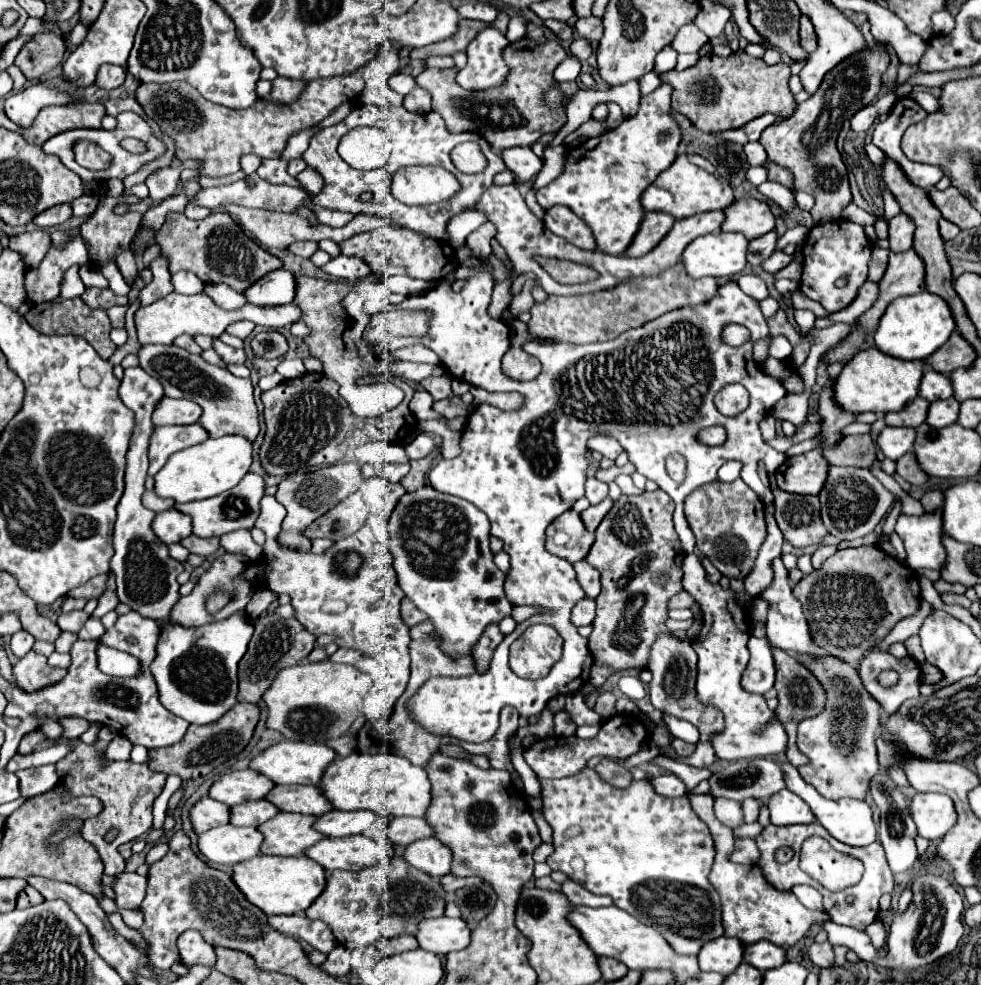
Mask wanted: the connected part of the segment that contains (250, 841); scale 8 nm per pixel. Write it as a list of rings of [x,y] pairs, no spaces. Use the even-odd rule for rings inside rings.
[[[226,824],[200,834],[198,850],[212,864],[234,866],[242,860],[258,856],[262,840],[264,836],[258,828],[236,828]]]

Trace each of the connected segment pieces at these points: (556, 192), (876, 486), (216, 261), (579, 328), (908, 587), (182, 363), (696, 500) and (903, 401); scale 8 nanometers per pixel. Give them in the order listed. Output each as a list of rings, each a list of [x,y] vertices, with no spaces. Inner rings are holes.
[[[662,84],[640,100],[640,110],[634,118],[626,118],[618,128],[570,150],[562,174],[536,192],[536,200],[544,210],[554,204],[572,208],[588,224],[596,246],[606,254],[624,254],[644,216],[640,194],[676,160],[682,132],[668,116],[670,94],[672,88]]]
[[[830,466],[824,488],[818,494],[820,498],[820,514],[828,532],[834,532],[838,540],[854,540],[870,534],[884,514],[888,514],[892,502],[896,500],[872,474],[868,468],[854,466]]]
[[[168,212],[166,222],[156,234],[156,242],[162,252],[170,258],[170,272],[190,270],[202,282],[226,282],[238,292],[244,292],[250,284],[260,280],[266,272],[278,270],[282,262],[260,248],[240,224],[228,216],[228,212],[212,212],[204,220],[188,220],[180,212]]]
[[[678,262],[674,268],[660,276],[630,280],[628,284],[620,284],[618,288],[596,292],[592,296],[548,296],[544,304],[532,306],[528,330],[532,340],[556,340],[570,344],[608,342],[630,328],[638,328],[666,312],[672,312],[674,308],[710,302],[718,290],[718,284],[714,284],[714,278],[688,280],[688,276],[684,276],[682,264]]]
[[[878,546],[838,550],[824,562],[824,570],[804,576],[792,592],[802,604],[814,644],[850,666],[858,666],[862,656],[874,650],[896,622],[912,616],[920,606],[918,574]]]
[[[144,346],[138,352],[140,368],[150,376],[156,376],[164,386],[164,394],[170,398],[188,398],[202,408],[200,426],[208,432],[210,438],[220,438],[226,434],[240,434],[246,440],[254,442],[258,436],[258,410],[252,396],[250,378],[238,378],[222,366],[210,366],[202,358],[188,354],[178,346]]]
[[[742,480],[730,484],[710,482],[696,488],[686,498],[684,512],[702,556],[706,556],[722,576],[744,580],[752,572],[758,550],[766,540],[764,502]]]
[[[868,348],[858,352],[848,364],[844,364],[840,376],[834,380],[836,384],[832,386],[834,400],[844,412],[850,412],[850,414],[896,412],[918,396],[922,372],[924,372],[922,360],[918,362],[892,360],[892,356],[884,356],[878,348]]]

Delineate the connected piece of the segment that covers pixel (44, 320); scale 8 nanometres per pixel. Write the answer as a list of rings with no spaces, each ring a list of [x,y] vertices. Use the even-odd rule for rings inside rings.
[[[72,298],[72,300],[52,300],[52,302],[42,302],[42,304],[36,304],[30,308],[30,312],[26,314],[26,320],[42,334],[74,334],[74,336],[80,336],[84,340],[88,340],[94,350],[104,358],[108,360],[114,350],[116,350],[116,344],[110,340],[110,318],[106,314],[106,310],[92,310],[88,304],[84,304],[82,298]]]

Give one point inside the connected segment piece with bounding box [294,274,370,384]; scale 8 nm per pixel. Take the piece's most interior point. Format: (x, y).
(320, 300)

